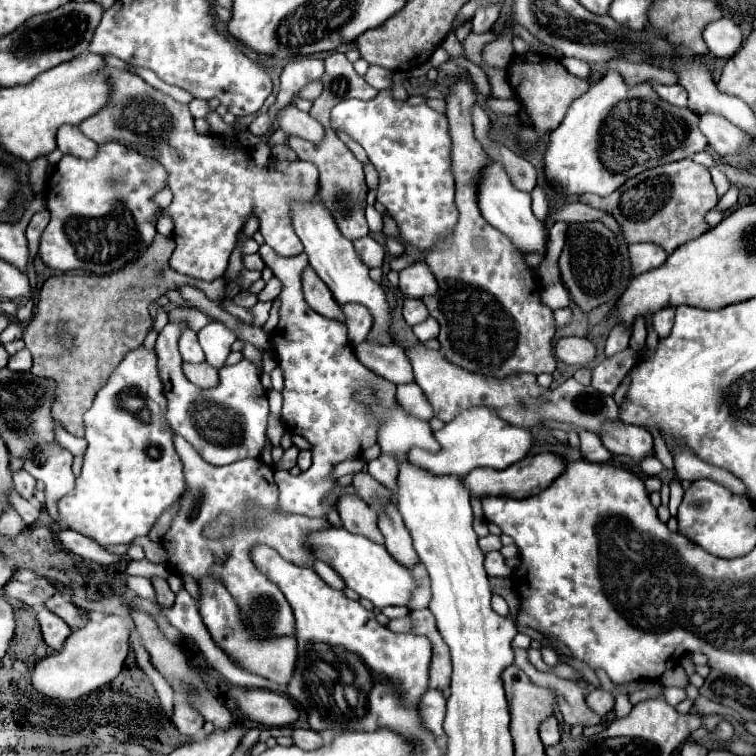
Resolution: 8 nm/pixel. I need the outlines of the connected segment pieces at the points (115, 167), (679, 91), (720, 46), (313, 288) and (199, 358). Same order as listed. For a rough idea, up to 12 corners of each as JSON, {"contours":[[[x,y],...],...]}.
{"contours":[[[65,155],[41,259],[107,275],[155,239],[159,161]],[[657,85],[667,103],[687,107],[687,91],[681,85]],[[733,19],[705,27],[703,39],[715,57],[731,57],[743,35]],[[311,267],[301,273],[305,301],[329,319],[345,321],[341,307]],[[185,329],[179,339],[183,361],[203,363],[197,333]]]}

